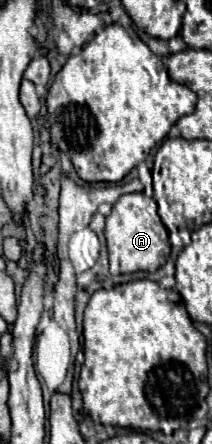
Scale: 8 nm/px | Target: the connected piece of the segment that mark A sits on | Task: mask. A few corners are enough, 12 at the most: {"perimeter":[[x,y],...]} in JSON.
{"perimeter":[[124,194],[106,217],[112,274],[170,256],[156,200]]}

